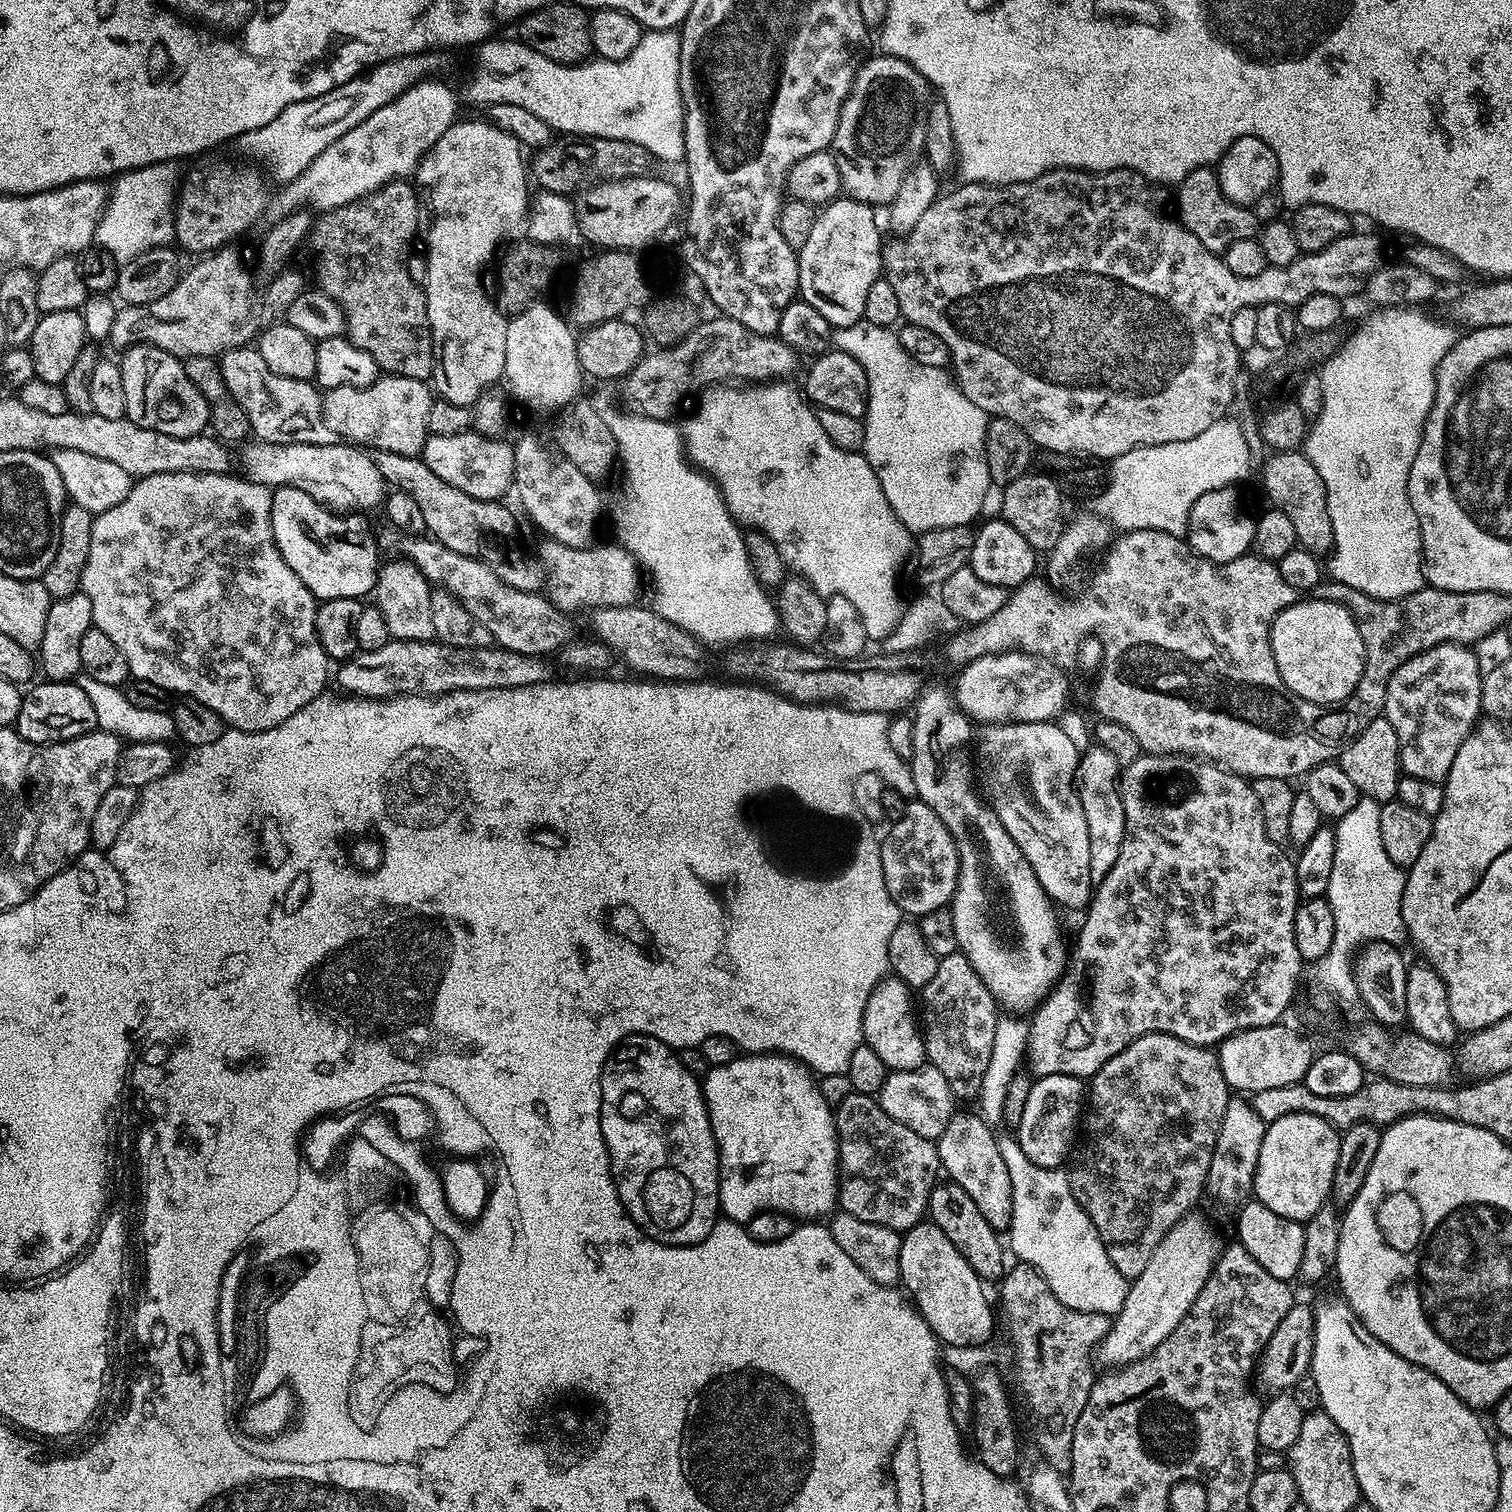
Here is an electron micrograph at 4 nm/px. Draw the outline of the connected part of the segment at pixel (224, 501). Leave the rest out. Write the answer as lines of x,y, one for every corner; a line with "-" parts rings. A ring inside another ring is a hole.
167,472
166,474
139,477
133,483
130,494
126,494
126,498
122,498
122,502
118,502
118,506
110,506
110,510
95,513
96,521
94,522
94,530
90,530
90,558
86,558
86,570
82,570
80,591
86,594
86,598
90,598
93,625
98,630
102,630
102,634
109,636
114,642
114,646
118,646
118,650
122,650
122,654
126,658
126,666
128,667
129,673
135,679
137,676
138,679
145,680
146,683
153,684
156,688
165,688
168,692
177,692
177,697
197,700
198,702
202,702
202,706
210,706
210,710
214,710
214,714
221,716
225,725
231,726
233,729
241,732
265,732
271,728
278,727
282,722
286,722
286,718
298,714
298,710
302,710
302,706
306,706
314,698
321,696
325,689
327,689
324,687
327,686
328,680
330,684
330,668
328,672
330,661
326,650
322,650
322,642
318,642
318,634
316,633
316,609
318,607
318,601
313,596
312,591
302,582
302,578
298,578
298,574
294,574
294,570
290,570
290,566
286,566
286,562
276,545
274,530
272,529
273,489
269,488
267,484
256,484
243,475
240,475
241,477
232,475
223,472

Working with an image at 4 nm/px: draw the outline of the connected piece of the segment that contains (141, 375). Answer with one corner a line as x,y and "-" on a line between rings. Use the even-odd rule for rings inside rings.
138,343
131,348
123,349
118,363
122,370
122,386
126,393
125,417
140,428
149,428
158,434
170,434
174,438
190,438
201,435
209,427
209,402
203,397
194,382
187,377
183,363
165,349
156,348
152,344

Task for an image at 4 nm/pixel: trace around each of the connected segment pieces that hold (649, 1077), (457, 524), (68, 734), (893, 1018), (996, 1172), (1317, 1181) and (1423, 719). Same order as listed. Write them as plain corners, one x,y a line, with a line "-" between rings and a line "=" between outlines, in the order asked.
627,1036
621,1044
616,1045
614,1051
608,1055
604,1069
600,1075
600,1125
602,1138
608,1147
608,1160
612,1163
612,1181
616,1184
616,1193
622,1206
628,1212
645,1236
652,1237
660,1244
669,1246
683,1246
686,1244
700,1244
714,1230
716,1221
721,1219
720,1211
720,1155
716,1149
716,1139
710,1126
708,1108
704,1104
704,1089
697,1073
686,1070
682,1066
679,1055
669,1046
663,1044
653,1036
=
377,448
371,449
370,455
374,466
378,466
378,474
382,474
385,482
391,485
395,491
404,491
421,506
425,526
431,539
450,546
450,550
463,556
478,557
483,564
490,566
490,570
494,570
494,574
498,574
498,578
502,578
502,582
514,586
514,590
534,593
541,591
544,581
543,569
533,557
531,560
520,549
520,540
515,536
516,520
512,517
510,509
503,508
503,503
495,500
479,500
446,482
442,482
442,478
438,478
438,474
434,474
434,470
430,470
430,466
426,466
426,462
420,456
394,454
390,450
378,450
=
45,679
43,683
33,683
23,693
24,701
18,710
18,718
14,725
16,733
23,740
35,744
63,744
66,740
97,731
96,708
90,702
87,687
79,688
76,682
66,680
=
889,975
880,981
875,991
872,992
864,1011
864,1043
868,1044
882,1062
894,1072
902,1070
914,1070
925,1067
926,1057
924,1055
924,1037
921,1025
918,1023
918,1012
912,1009
913,993
905,987
904,983
897,976
=
964,1112
954,1114
942,1130
938,1147
940,1149
940,1166
951,1183
962,1186
971,1200
978,1205
982,1218
990,1222
997,1230
1004,1230
1012,1222
1012,1183
1010,1170
1006,1170
1006,1162
1002,1162
1002,1154
998,1150
997,1133
988,1129
988,1124
980,1116
971,1116
=
1286,1114
1286,1118
1267,1125
1252,1183
1255,1199
1270,1206
1274,1214
1282,1214
1282,1218
1309,1220
1332,1195
1340,1138
1337,1129
1314,1114
=
1433,643
1432,647
1422,654
1398,666
1388,683
1382,716
1390,722
1390,726
1394,726
1398,734
1403,775
1426,778
1426,782
1443,784
1450,774
1450,766
1454,766
1454,754
1458,754
1458,750
1472,735
1481,719
1483,698
1484,681
1478,658
1471,647

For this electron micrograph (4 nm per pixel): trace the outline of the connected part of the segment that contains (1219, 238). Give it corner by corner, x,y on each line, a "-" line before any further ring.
1211,167
1199,168
1182,178
1174,192
1174,208
1186,230
1190,230
1190,234
1194,234
1194,238
1198,238
1206,250
1217,254
1223,254
1230,245
1242,238
1255,237
1258,232
1253,209
1226,198
1219,186
1217,173

